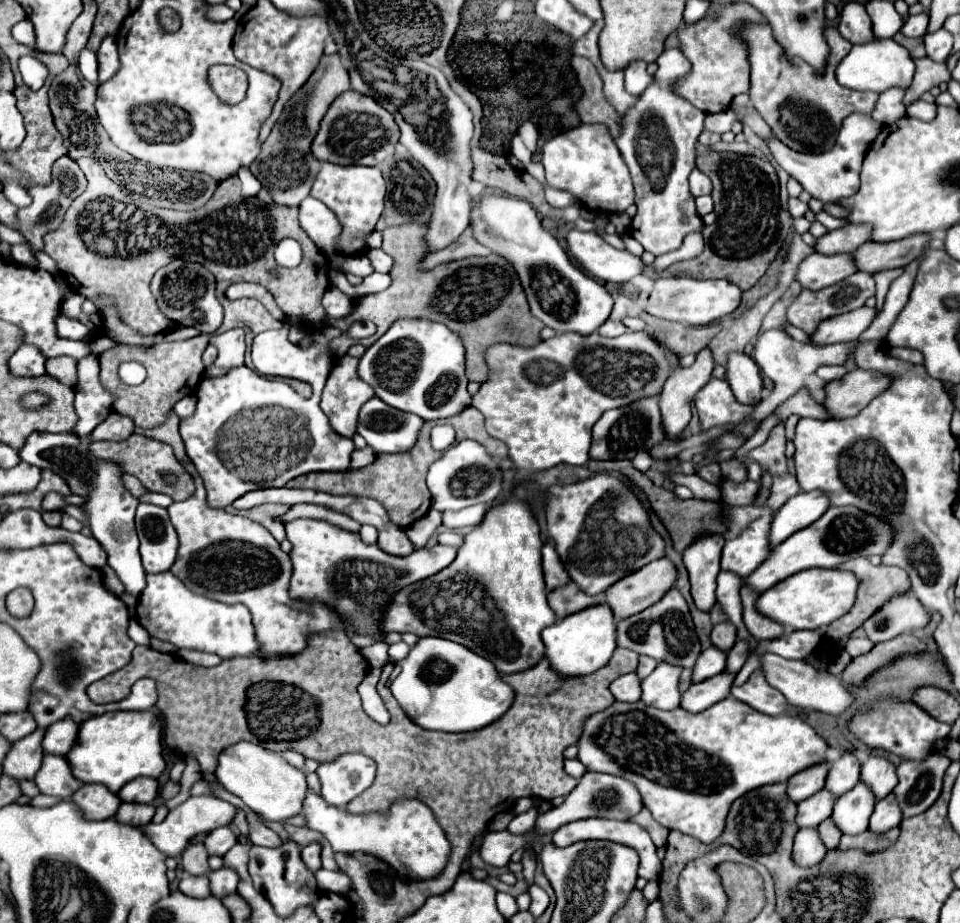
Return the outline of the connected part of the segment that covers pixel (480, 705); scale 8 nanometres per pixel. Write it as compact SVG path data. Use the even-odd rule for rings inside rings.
M422 637L400 665L402 671L390 685L392 695L404 713L424 729L446 733L478 731L500 719L514 703L514 689L500 679L496 667L460 643Z

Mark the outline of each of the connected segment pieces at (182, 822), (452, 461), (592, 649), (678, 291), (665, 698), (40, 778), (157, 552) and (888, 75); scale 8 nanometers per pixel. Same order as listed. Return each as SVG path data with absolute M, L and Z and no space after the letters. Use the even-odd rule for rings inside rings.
M214 795L188 797L182 805L178 805L176 809L172 809L172 811L168 813L168 817L166 817L162 823L158 823L158 825L154 825L154 823L144 825L144 831L146 831L146 835L152 839L152 843L154 843L162 853L166 853L168 857L178 857L178 855L184 851L184 847L188 845L188 841L190 841L192 837L198 837L198 835L210 833L210 831L214 831L214 829L218 829L218 827L230 825L230 823L234 821L236 813L238 813L238 809L236 809L232 803L222 801L222 799L214 797Z
M460 441L456 447L444 451L444 455L430 465L428 489L432 493L432 507L438 511L460 511L476 503L490 503L502 491L502 471L496 461L476 441Z
M606 603L588 607L584 611L568 615L560 623L546 627L542 631L542 641L546 647L544 657L548 659L548 663L552 663L552 671L556 671L556 675L590 675L592 671L604 667L610 661L612 651L616 649L616 619Z
M660 277L654 283L654 289L648 299L648 313L668 319L680 321L688 325L708 325L718 317L732 313L740 305L742 291L724 281L724 279L688 279L688 277Z
M658 663L658 667L642 681L642 697L640 701L656 707L656 709L676 709L680 705L680 667Z
M44 755L34 783L40 789L40 793L58 799L70 799L72 793L82 787L82 783L72 777L66 757L60 755Z
M138 505L136 531L144 571L164 573L172 567L178 551L178 537L164 507Z
M874 37L868 43L852 45L850 53L840 61L840 65L836 69L836 79L838 79L840 85L844 85L848 89L882 93L882 91L886 91L894 85L900 85L900 87L908 89L910 83L912 83L912 77L914 77L914 69L916 67L914 67L914 61L912 61L908 49L904 49L894 39Z

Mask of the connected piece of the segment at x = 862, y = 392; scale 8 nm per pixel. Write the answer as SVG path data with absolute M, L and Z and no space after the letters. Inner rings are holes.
M854 369L848 371L844 377L828 381L824 391L828 391L828 399L824 399L824 409L828 411L830 419L846 419L858 415L876 395L880 395L888 387L890 379L872 373Z

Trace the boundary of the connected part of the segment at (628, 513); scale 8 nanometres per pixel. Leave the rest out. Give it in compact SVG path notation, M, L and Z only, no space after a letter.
M596 473L576 485L550 487L546 519L548 533L566 571L590 595L606 591L628 573L664 557L664 541L652 529L648 511L628 485L610 473Z

